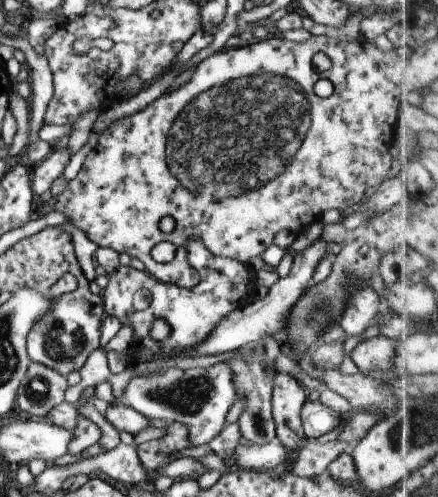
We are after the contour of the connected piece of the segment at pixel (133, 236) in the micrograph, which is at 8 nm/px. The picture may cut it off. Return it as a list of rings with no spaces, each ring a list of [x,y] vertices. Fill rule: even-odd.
[[[312,35],[307,42],[299,43],[281,37],[269,37],[249,46],[219,50],[202,60],[189,82],[185,82],[179,90],[169,94],[163,93],[143,110],[111,124],[87,154],[77,176],[70,180],[62,194],[54,197],[53,210],[65,214],[72,225],[83,230],[99,247],[113,248],[119,254],[125,252],[130,257],[139,258],[147,272],[158,281],[191,289],[200,281],[200,274],[188,260],[189,248],[185,246],[191,236],[199,236],[203,240],[203,246],[215,256],[249,263],[251,258],[262,255],[265,249],[273,244],[273,239],[281,230],[290,230],[298,235],[315,222],[321,222],[325,210],[333,208],[345,215],[360,208],[370,192],[402,167],[401,155],[397,150],[397,128],[407,116],[402,111],[400,84],[396,77],[401,62],[400,56],[381,40],[367,40],[362,36],[341,41],[325,35]],[[319,51],[326,54],[332,62],[332,68],[322,73],[315,72],[311,67],[311,58]],[[323,78],[331,80],[334,86],[333,93],[327,98],[317,96],[313,90],[317,80]],[[165,216],[171,216],[175,220],[175,227],[171,233],[164,233],[159,227],[161,218]],[[165,240],[175,244],[175,257],[171,262],[158,263],[151,257],[151,250],[155,244]]]

